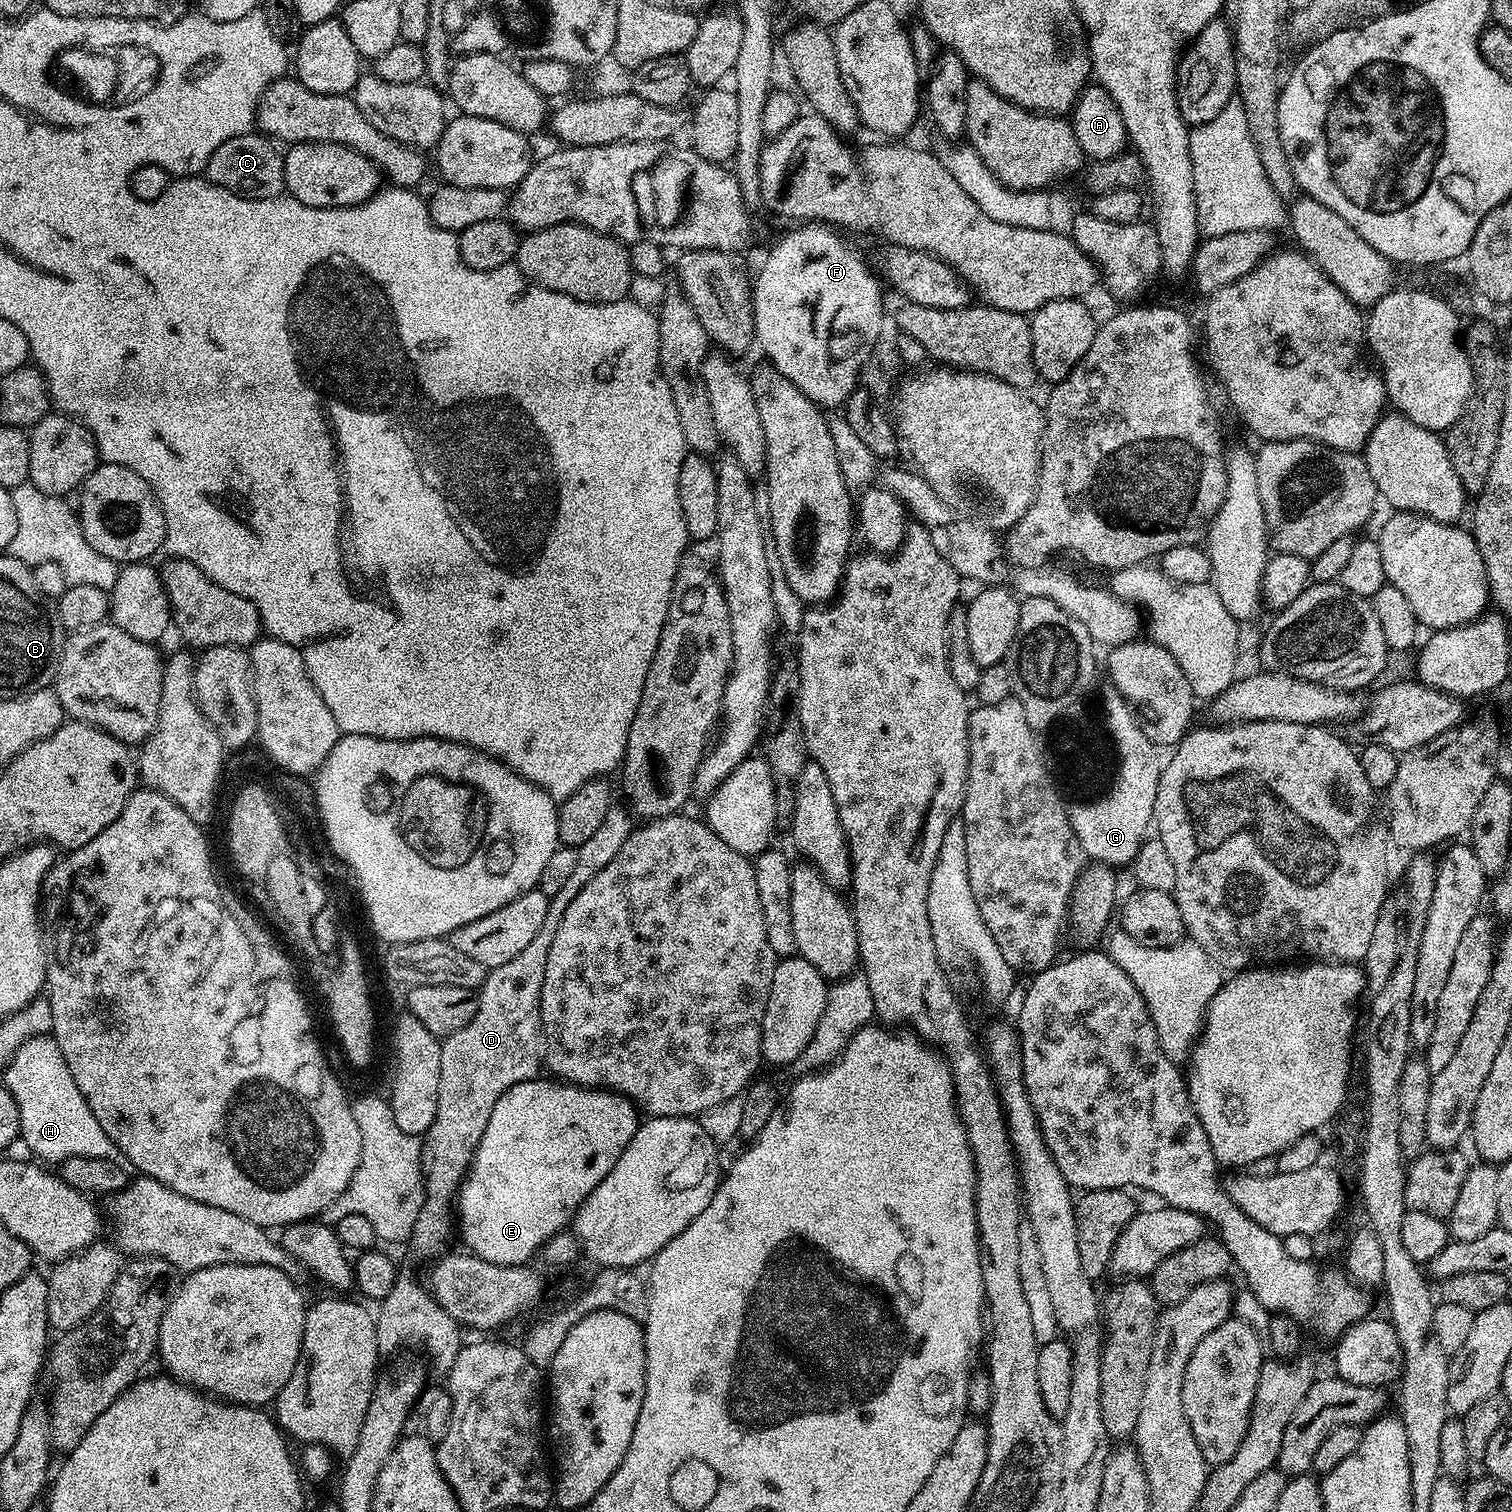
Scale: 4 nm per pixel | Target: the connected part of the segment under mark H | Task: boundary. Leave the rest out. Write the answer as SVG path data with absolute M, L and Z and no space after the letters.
M49 1034L29 1038L2 1074L3 1087L8 1088L10 1094L14 1094L14 1102L18 1102L20 1140L34 1155L41 1156L36 1158L53 1162L79 1156L121 1159L106 1130L98 1126L98 1118L94 1118L86 1098L82 1098L82 1090L78 1090L74 1074L70 1074L70 1066L66 1066L66 1058L62 1058L62 1050L58 1050L55 1036Z

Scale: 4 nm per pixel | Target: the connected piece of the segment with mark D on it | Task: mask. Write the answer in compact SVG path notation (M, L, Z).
M613 806L610 810L606 810L606 819L598 825L598 830L594 830L593 836L587 842L582 842L582 846L576 849L578 859L576 859L574 870L570 874L569 880L562 886L562 890L558 890L558 894L554 894L549 899L546 919L542 921L542 930L538 930L537 936L530 941L530 946L524 947L515 958L510 958L510 962L502 962L502 966L491 969L485 975L484 984L478 990L478 1010L474 1014L474 1018L470 1018L470 1022L466 1022L466 1026L462 1026L462 1030L451 1032L449 1036L443 1037L440 1045L442 1078L438 1078L438 1114L434 1114L434 1122L430 1122L427 1132L422 1137L422 1151L420 1153L420 1162L424 1169L424 1195L426 1199L422 1210L418 1214L418 1222L414 1222L414 1230L412 1231L410 1241L410 1247L420 1256L432 1256L431 1258L436 1258L449 1251L448 1239L454 1236L454 1224L450 1219L454 1212L454 1201L460 1191L460 1185L464 1183L464 1178L472 1166L472 1160L478 1150L478 1142L482 1142L482 1134L486 1134L486 1124L490 1122L490 1113L494 1110L494 1102L498 1102L498 1098L502 1098L502 1094L506 1094L506 1090L510 1090L527 1080L535 1080L541 1075L542 1033L540 1030L540 995L542 994L542 978L546 974L546 954L550 954L550 942L554 942L554 933L558 931L558 922L562 922L562 914L566 914L566 906L570 906L570 902L574 902L574 898L578 898L578 890L582 890L582 886L586 886L586 882L590 882L590 878L594 878L594 874L598 874L598 870L602 870L602 866L609 864L614 859L614 854L618 854L618 850L622 850L622 842L626 842L626 838L631 834L633 827L634 816L627 807L621 806L620 808L620 806Z

